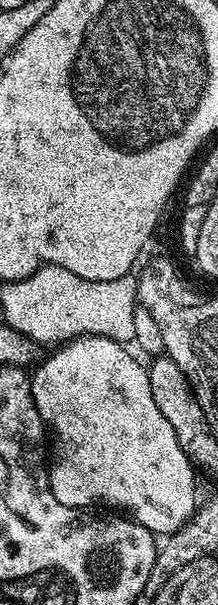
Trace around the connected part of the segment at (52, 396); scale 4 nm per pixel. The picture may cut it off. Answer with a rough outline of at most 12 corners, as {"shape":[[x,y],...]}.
{"shape":[[76,337],[35,366],[66,507],[171,535],[198,473],[141,358]]}

